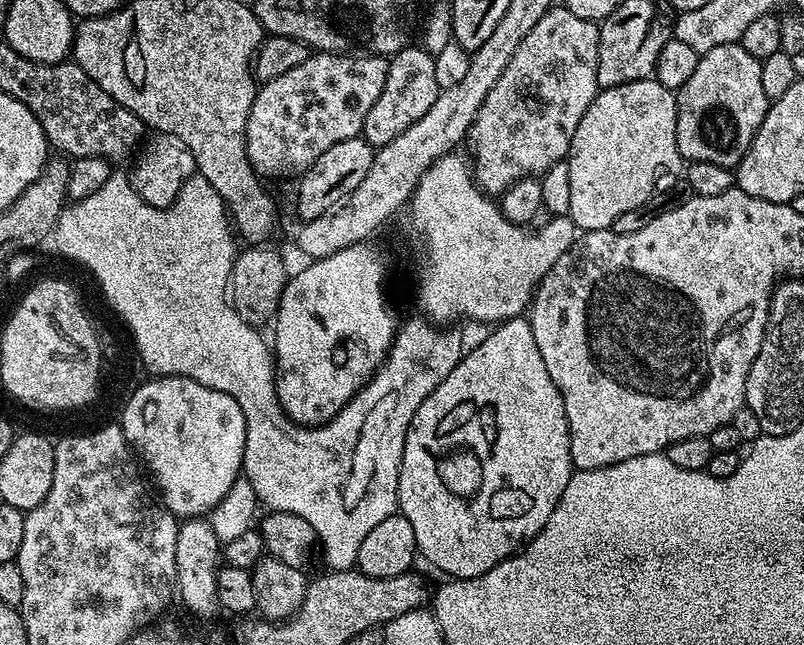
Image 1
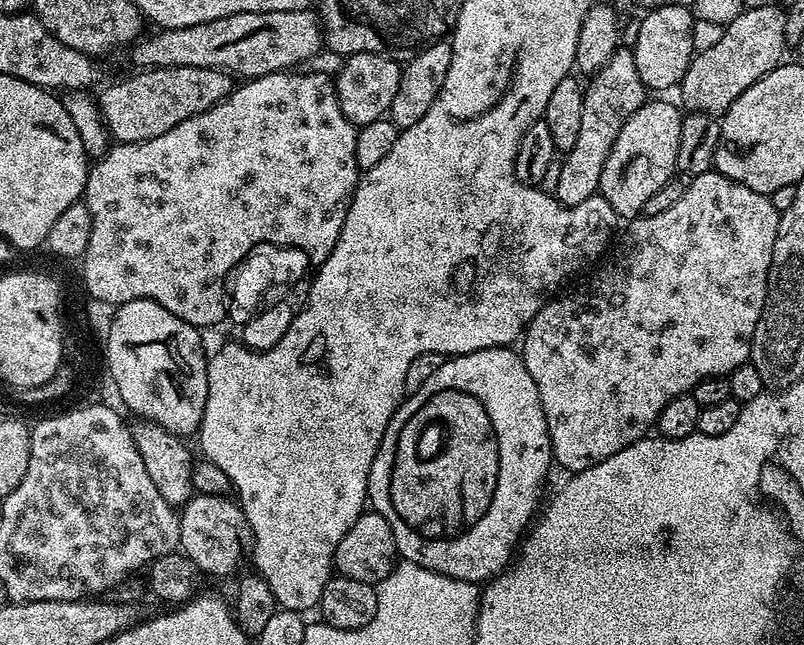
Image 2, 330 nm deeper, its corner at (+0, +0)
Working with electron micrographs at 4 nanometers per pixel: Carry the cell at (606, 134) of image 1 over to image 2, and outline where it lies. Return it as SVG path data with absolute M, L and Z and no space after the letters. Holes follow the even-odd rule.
M652 98L643 104L618 130L618 138L614 138L614 146L606 158L606 166L602 166L599 195L610 202L610 206L620 218L635 218L644 211L646 202L672 176L677 175L676 159L678 158L678 138L682 138L682 122L684 116L681 109L671 104L668 98Z

